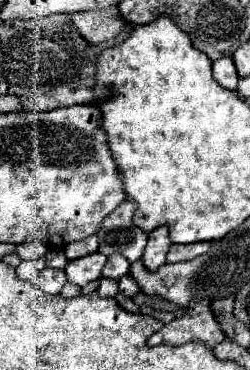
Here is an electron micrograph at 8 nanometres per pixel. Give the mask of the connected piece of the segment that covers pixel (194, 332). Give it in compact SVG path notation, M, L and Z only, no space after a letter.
M199 301L191 305L191 309L181 319L163 325L163 329L159 329L153 337L157 339L157 343L163 341L163 345L173 347L187 341L203 341L209 349L213 349L215 343L221 343L225 339L225 333L215 321L209 301Z

